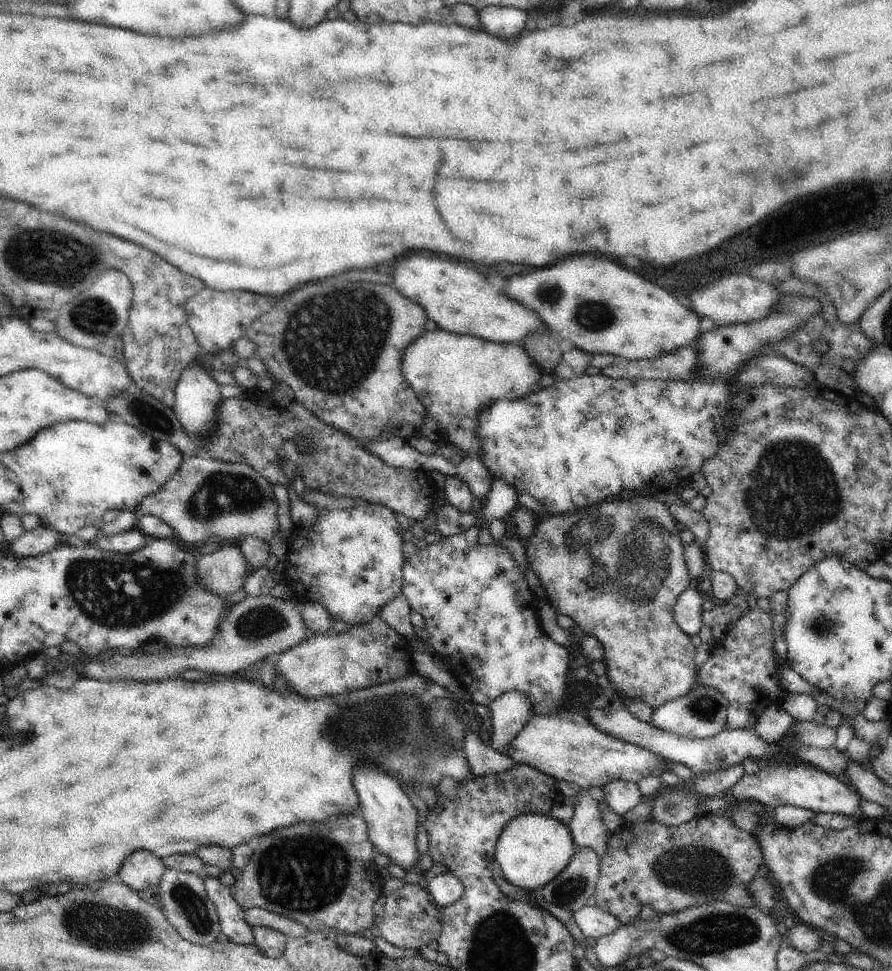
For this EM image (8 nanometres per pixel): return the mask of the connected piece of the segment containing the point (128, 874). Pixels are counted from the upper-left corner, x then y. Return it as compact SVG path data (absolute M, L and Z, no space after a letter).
M138 850L124 860L116 878L138 893L148 887L158 886L165 869L163 859L156 858L152 852Z

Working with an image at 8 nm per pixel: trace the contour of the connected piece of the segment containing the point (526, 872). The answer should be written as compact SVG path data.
M524 814L511 820L498 837L495 846L495 863L510 884L536 892L554 880L576 854L569 825L550 815Z

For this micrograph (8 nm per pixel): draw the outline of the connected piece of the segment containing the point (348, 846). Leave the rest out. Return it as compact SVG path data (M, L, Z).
M357 812L354 816L336 816L332 824L296 824L296 826L290 826L290 828L284 828L284 830L274 830L270 832L268 836L262 838L260 844L254 844L253 854L250 860L246 863L244 870L235 872L234 884L229 886L230 894L234 897L234 900L240 904L244 910L252 910L252 908L263 908L264 910L285 916L296 920L300 924L304 924L310 931L323 931L323 930L335 930L341 934L356 935L359 932L365 931L376 926L374 922L373 906L376 901L380 899L383 894L382 887L384 886L385 879L374 869L373 855L374 845L368 838L368 829L366 821L360 812Z

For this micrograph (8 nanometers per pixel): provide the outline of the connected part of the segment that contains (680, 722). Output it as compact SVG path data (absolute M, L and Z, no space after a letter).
M699 684L688 694L674 698L672 702L662 704L660 708L653 710L651 722L654 728L660 728L670 734L678 734L686 738L710 738L726 729L728 720L728 703L726 698L715 688L704 688Z

